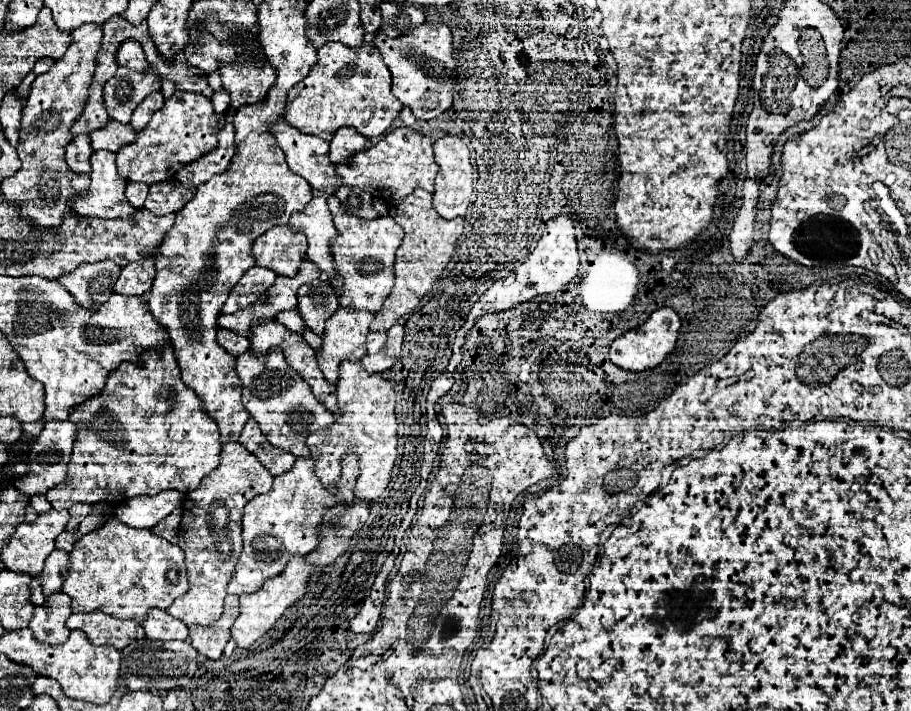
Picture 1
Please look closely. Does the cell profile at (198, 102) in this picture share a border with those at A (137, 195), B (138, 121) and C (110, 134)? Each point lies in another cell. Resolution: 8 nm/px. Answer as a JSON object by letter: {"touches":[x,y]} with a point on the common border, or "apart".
{"A":{"touches":[139,182]},"B":{"touches":[152,116]},"C":{"touches":[129,143]}}

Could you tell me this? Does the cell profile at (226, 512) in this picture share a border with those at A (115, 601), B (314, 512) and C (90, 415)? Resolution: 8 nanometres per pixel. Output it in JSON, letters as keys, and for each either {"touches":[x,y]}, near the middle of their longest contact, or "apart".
{"A":{"touches":[186,575]},"B":{"touches":[242,541]},"C":{"touches":[208,472]}}

